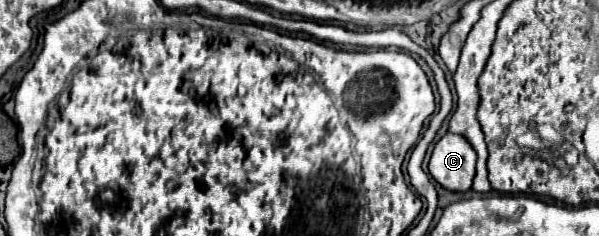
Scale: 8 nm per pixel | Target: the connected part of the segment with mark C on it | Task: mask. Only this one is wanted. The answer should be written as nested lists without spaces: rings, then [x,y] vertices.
[[[447,132],[433,148],[429,160],[431,176],[451,192],[471,190],[477,154],[473,146],[457,134]]]

